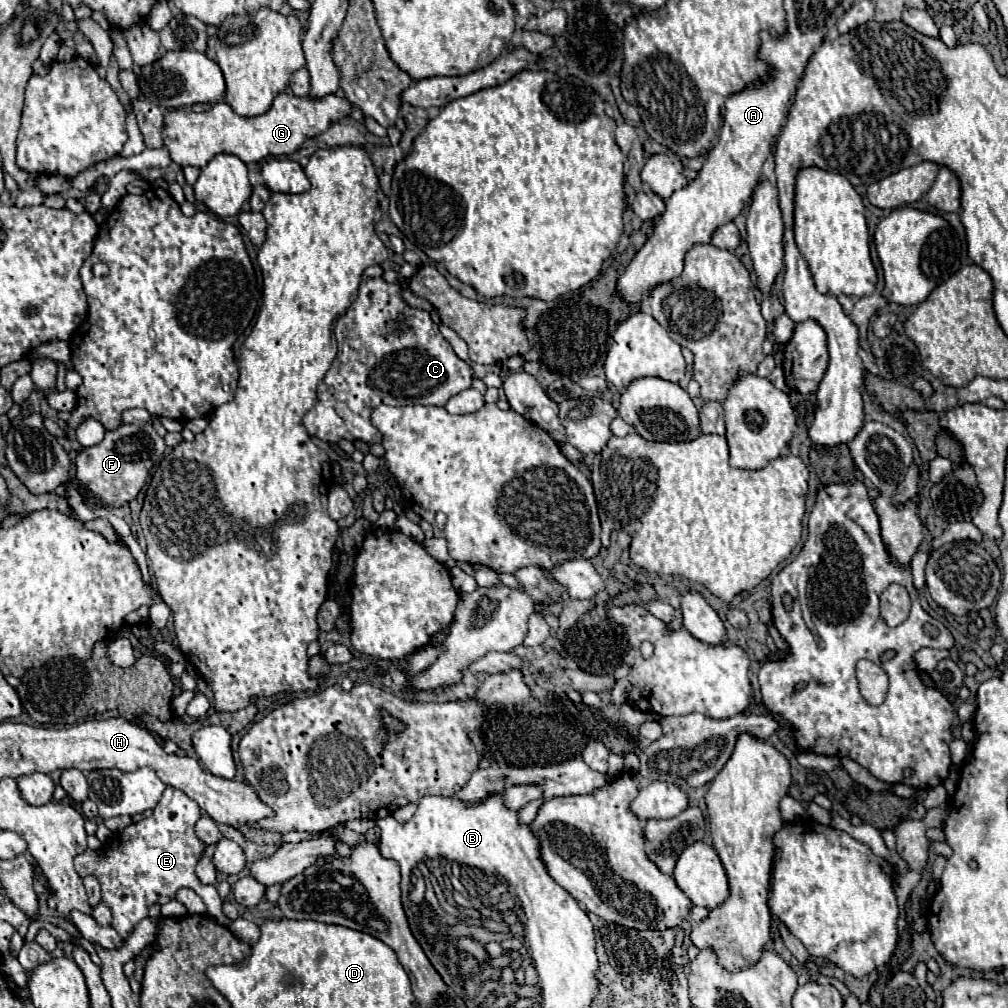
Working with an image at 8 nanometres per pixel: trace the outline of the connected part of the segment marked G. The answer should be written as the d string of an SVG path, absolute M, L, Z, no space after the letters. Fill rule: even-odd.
M277 94L271 108L255 118L245 118L233 112L233 108L227 102L215 104L209 112L185 112L185 110L173 110L165 116L165 130L163 140L169 148L171 160L185 166L197 166L203 168L209 164L209 160L215 154L235 154L245 164L259 162L267 156L281 156L281 154L293 154L301 148L301 144L307 138L313 138L321 132L325 132L331 124L339 122L341 118L349 116L353 110L353 104L339 96L339 94L327 94L323 98L299 98L293 94Z

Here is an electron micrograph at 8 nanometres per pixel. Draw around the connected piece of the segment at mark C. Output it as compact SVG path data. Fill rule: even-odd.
M383 278L363 280L357 300L347 310L347 314L335 322L333 333L339 349L338 360L333 360L333 366L319 386L319 404L303 416L303 426L311 436L317 436L325 442L339 442L345 438L351 442L361 440L367 444L377 444L381 442L381 432L371 424L371 412L379 404L445 406L449 398L453 398L461 390L471 388L473 368L453 352L451 344L441 336L439 326L431 320L431 314L409 306L403 300L401 292L403 290L399 284L389 284Z

